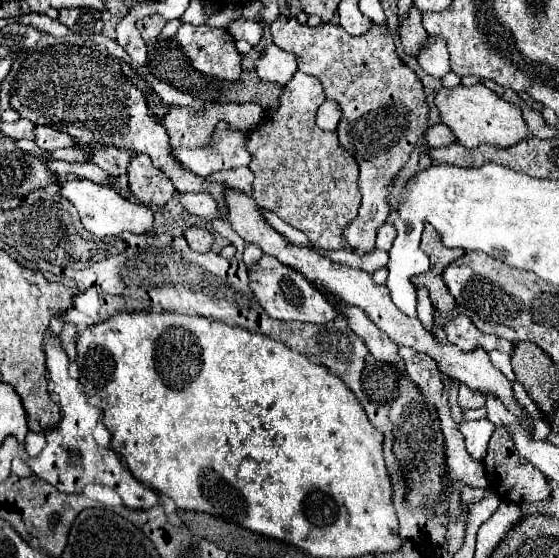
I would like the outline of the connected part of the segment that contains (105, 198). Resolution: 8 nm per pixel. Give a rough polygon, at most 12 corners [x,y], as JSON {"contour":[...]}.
{"contour":[[87,180],[61,184],[95,236],[147,234],[149,206]]}

